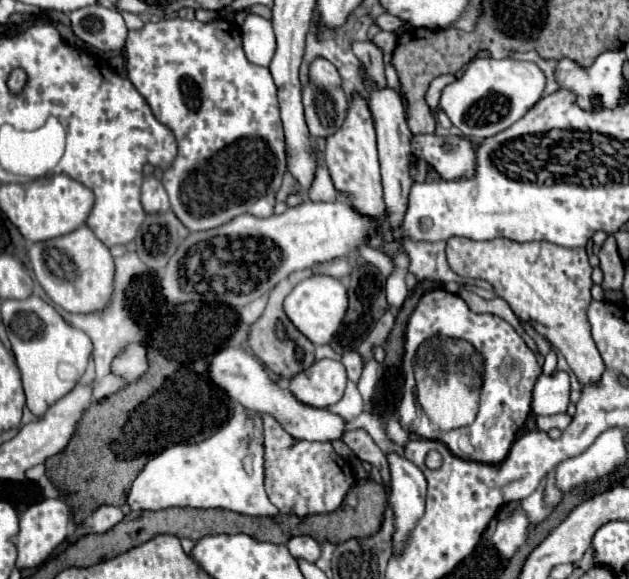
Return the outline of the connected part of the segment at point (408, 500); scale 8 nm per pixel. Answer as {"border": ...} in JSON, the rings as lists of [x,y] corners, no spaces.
{"border":[[[389,454],[389,468],[391,468],[391,506],[395,512],[395,554],[401,552],[403,540],[407,532],[417,524],[425,510],[425,490],[427,482],[421,470],[413,466],[409,460],[401,458],[399,454]]]}

